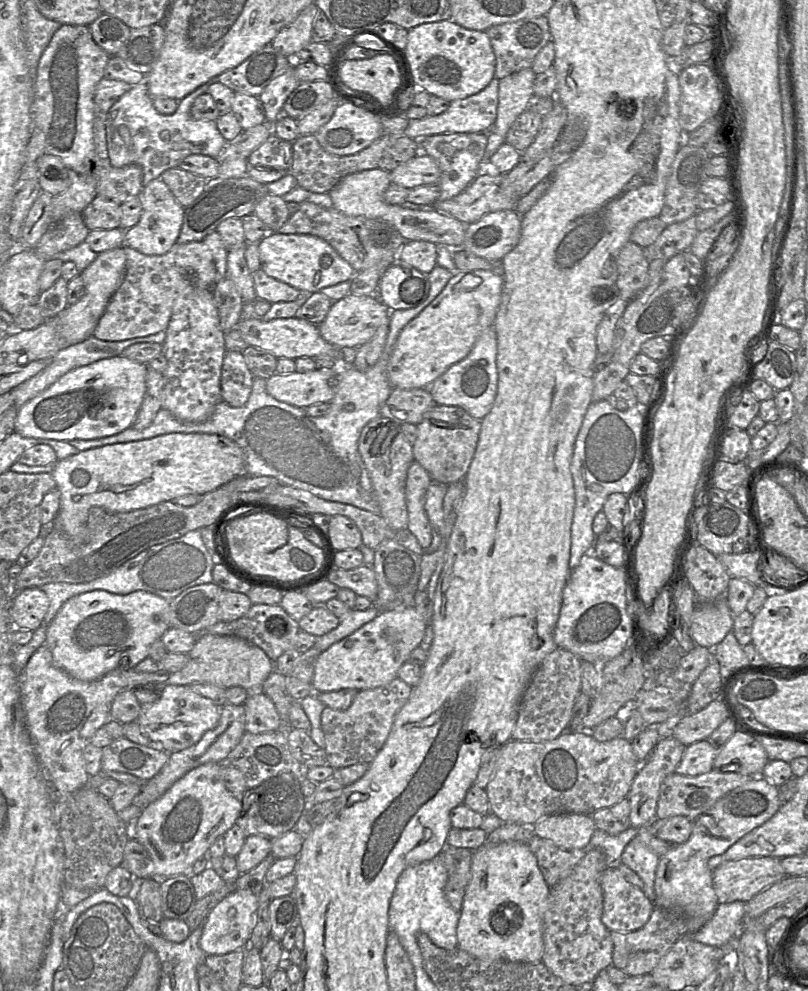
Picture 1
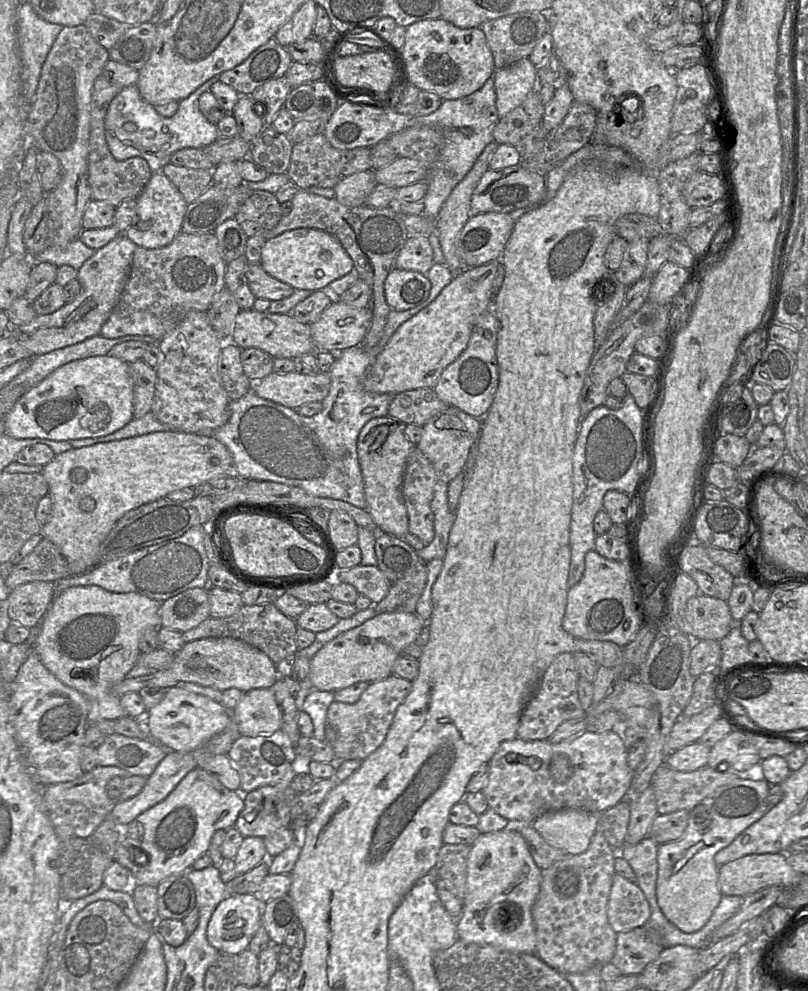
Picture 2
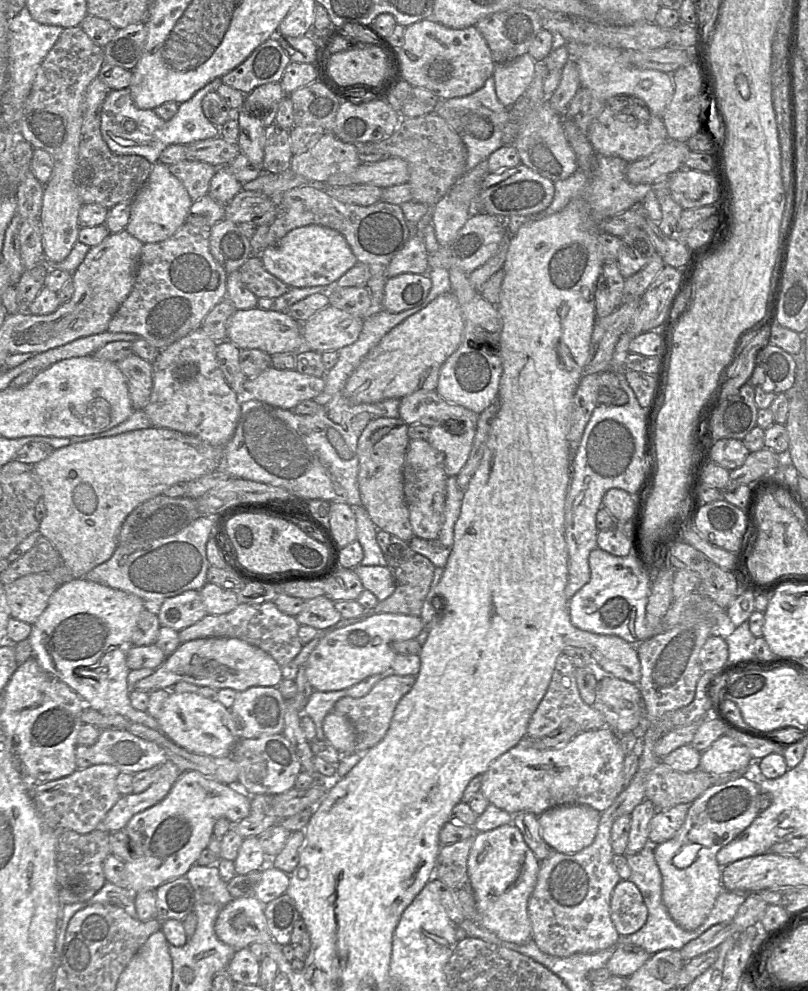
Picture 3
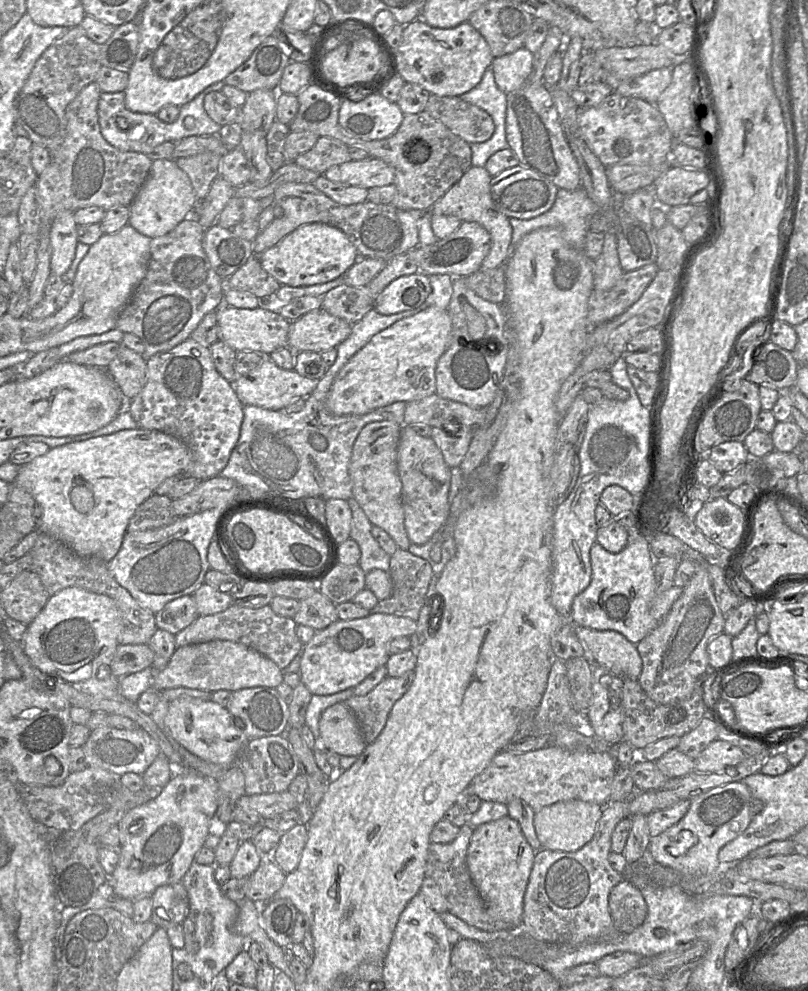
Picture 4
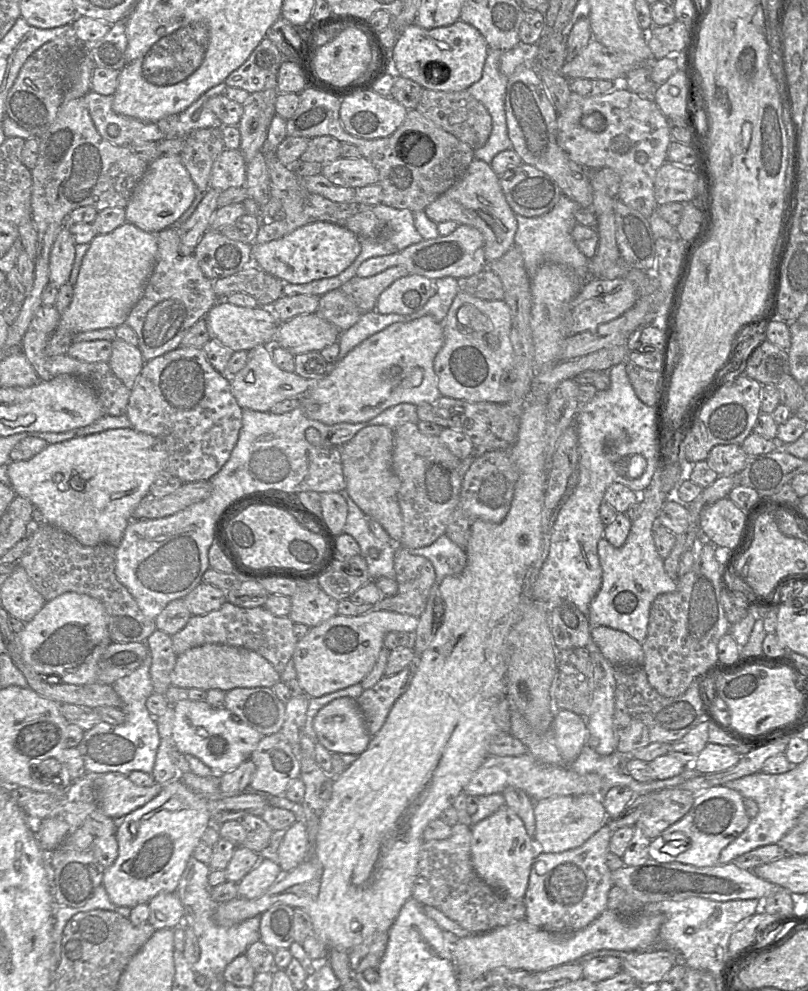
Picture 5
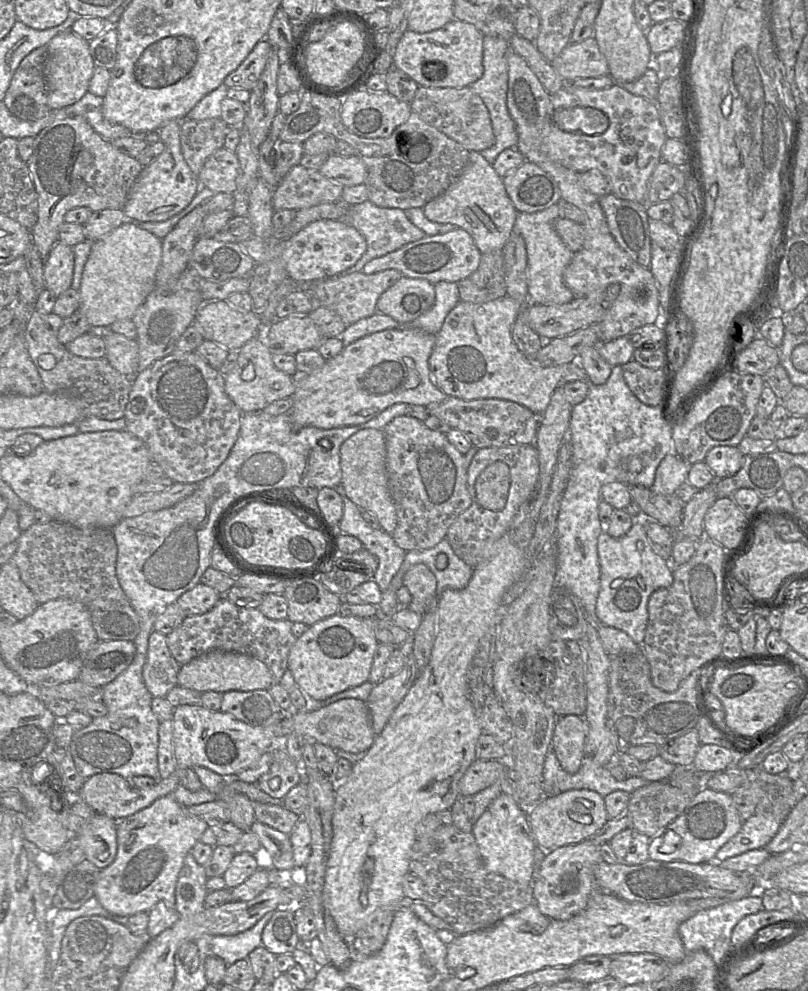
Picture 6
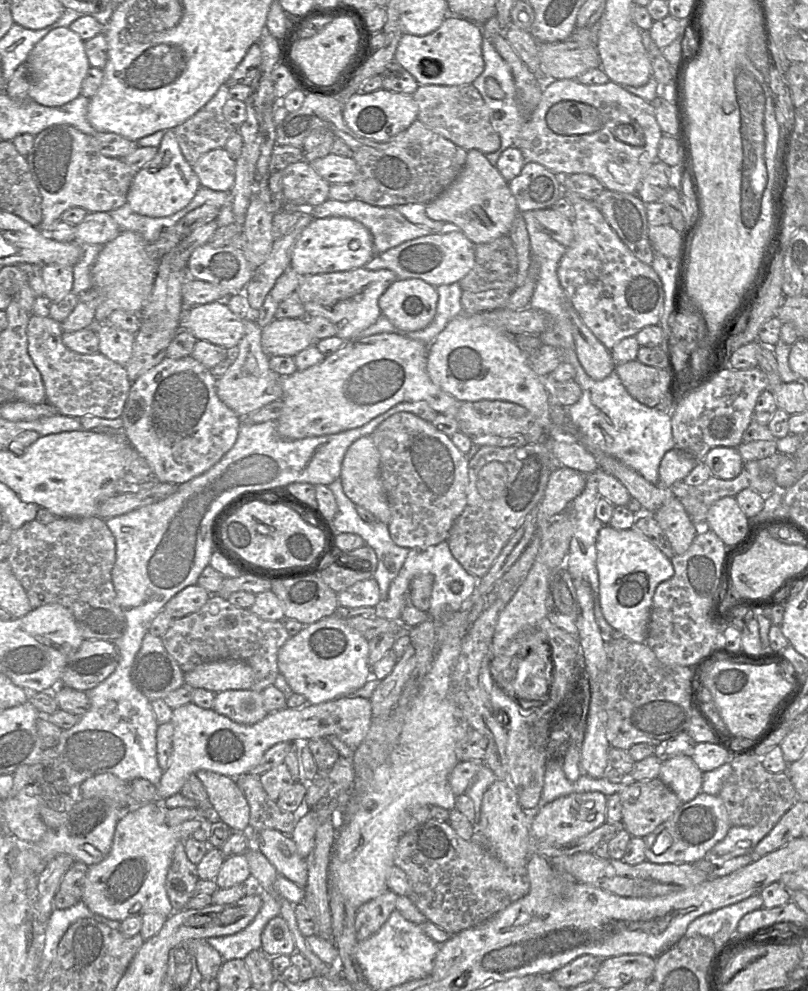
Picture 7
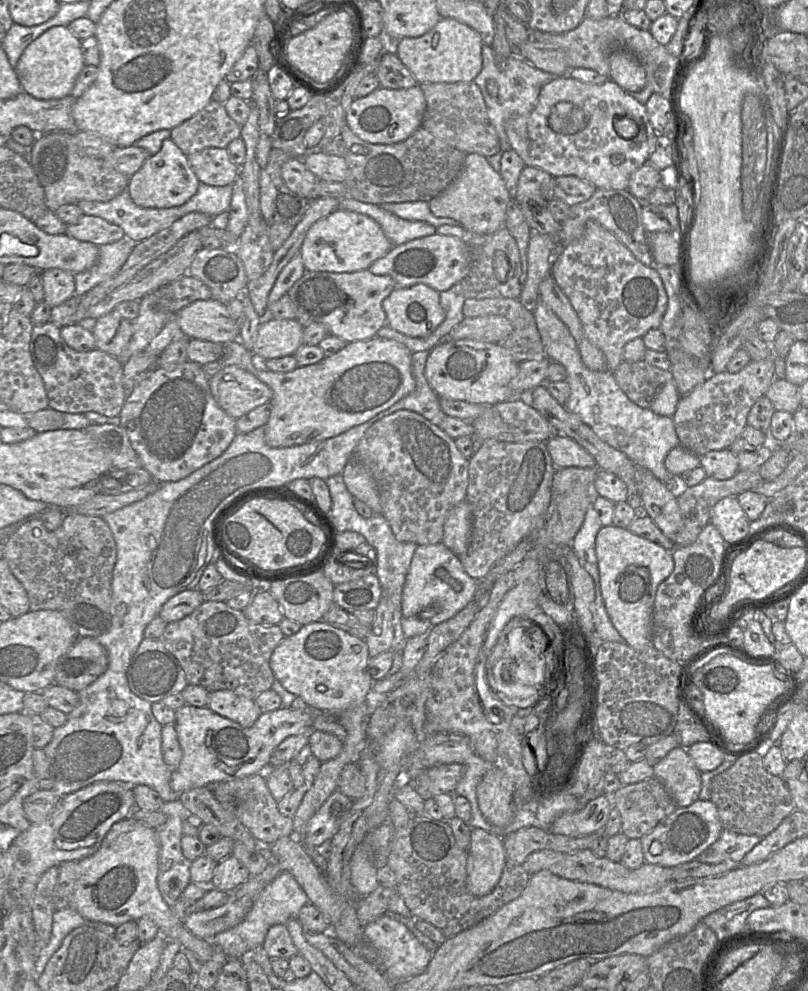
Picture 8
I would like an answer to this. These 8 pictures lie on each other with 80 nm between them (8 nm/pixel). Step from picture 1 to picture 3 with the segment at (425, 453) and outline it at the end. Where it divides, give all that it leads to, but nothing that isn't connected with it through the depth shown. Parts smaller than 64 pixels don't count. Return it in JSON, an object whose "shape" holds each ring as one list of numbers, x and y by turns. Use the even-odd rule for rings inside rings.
{"shape":[[470,420,447,421,446,425,429,428,427,442,444,454,447,477,456,476,466,463,476,432]]}

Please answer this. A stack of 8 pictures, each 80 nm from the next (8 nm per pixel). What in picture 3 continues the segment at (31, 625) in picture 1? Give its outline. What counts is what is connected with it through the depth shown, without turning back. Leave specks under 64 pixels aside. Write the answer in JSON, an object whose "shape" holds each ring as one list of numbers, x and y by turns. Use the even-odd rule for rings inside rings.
{"shape":[[49,573,28,574,5,586,10,618,33,625,58,586]]}

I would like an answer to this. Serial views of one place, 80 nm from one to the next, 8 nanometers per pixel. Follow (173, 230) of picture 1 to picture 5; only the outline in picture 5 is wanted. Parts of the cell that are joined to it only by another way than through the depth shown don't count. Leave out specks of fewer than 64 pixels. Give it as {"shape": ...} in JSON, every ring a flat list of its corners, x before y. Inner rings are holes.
{"shape":[[180,154,157,158,150,162,125,207,126,221,146,232,158,233,179,219,191,206,196,194,196,186]]}

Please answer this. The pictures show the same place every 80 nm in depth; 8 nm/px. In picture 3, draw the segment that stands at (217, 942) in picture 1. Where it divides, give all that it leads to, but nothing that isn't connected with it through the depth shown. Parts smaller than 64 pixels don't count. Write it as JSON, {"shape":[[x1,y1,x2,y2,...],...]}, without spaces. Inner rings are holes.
{"shape":[[254,895,233,898,219,913,214,930,220,941,233,947,235,950,248,948,252,943,260,943,267,949,267,955,278,965,278,970,285,975,296,973,291,967,282,952,282,947,271,936,266,918,264,915,264,905]]}

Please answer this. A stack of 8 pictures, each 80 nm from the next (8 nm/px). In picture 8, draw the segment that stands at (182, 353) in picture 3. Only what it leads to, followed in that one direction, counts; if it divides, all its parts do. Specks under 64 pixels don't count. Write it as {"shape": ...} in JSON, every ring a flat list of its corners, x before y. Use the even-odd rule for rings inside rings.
{"shape":[[188,360,173,369,158,367,152,374,141,380,132,391,127,394,122,410,119,414,120,426,126,431,133,449,140,458,142,467,152,475,155,482,174,482,189,476,197,469,219,457,235,438,237,434,235,426,236,419,230,417,216,403,210,391,209,378,210,377,208,377,203,371,201,365]]}

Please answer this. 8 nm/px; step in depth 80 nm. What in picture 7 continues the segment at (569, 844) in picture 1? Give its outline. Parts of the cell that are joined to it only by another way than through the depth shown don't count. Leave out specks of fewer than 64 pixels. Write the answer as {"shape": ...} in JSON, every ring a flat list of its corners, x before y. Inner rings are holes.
{"shape":[[600,792,571,793,543,806,530,820,531,836,539,841,568,843,606,823,607,797]]}

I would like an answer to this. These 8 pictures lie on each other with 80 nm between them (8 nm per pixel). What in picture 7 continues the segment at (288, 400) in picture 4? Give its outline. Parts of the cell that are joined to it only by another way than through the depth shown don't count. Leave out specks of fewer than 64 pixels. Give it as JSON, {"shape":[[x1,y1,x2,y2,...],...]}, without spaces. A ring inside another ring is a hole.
{"shape":[[245,320,245,333,239,341,238,355,228,370,216,380,219,399,241,418,282,397,282,377,269,366,270,356,261,345,261,330,255,321]]}

